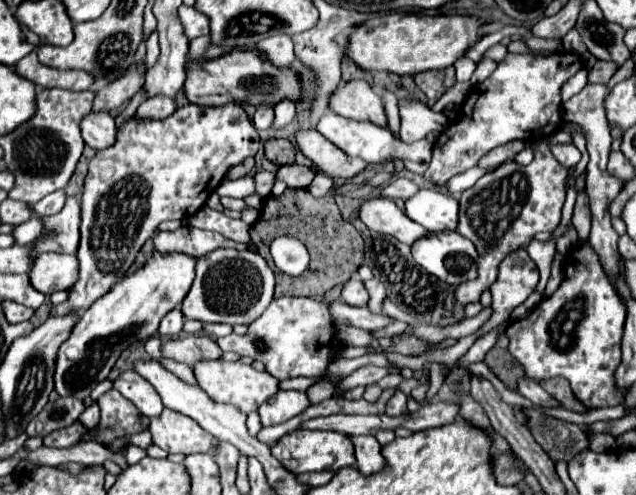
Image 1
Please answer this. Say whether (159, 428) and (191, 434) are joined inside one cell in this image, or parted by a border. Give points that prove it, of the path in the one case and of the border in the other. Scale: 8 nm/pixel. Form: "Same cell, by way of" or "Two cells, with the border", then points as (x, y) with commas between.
Same cell, by way of (179, 431)

